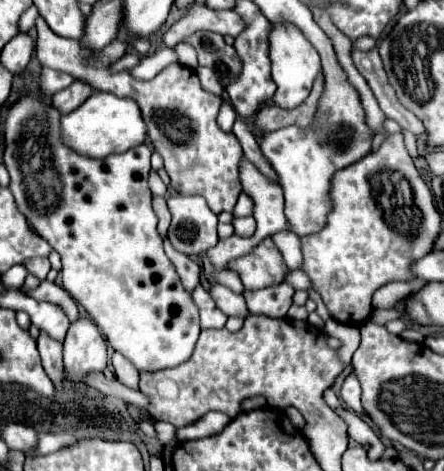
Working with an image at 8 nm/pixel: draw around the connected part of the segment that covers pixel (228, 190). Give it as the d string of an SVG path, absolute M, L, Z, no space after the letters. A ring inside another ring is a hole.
M42 18L36 20L36 30L36 54L42 66L68 72L76 80L84 80L102 92L132 98L140 106L142 118L148 128L148 136L154 144L154 150L162 156L164 168L172 180L170 186L176 192L184 196L198 194L206 198L210 210L216 214L234 210L238 194L242 192L240 160L244 158L244 152L238 144L238 138L232 132L222 132L218 128L216 118L224 104L222 96L204 90L192 68L186 68L180 62L172 62L152 80L136 80L128 72L112 74L108 68L90 68L88 64L84 64L84 58L90 52L84 50L78 40L54 34Z

